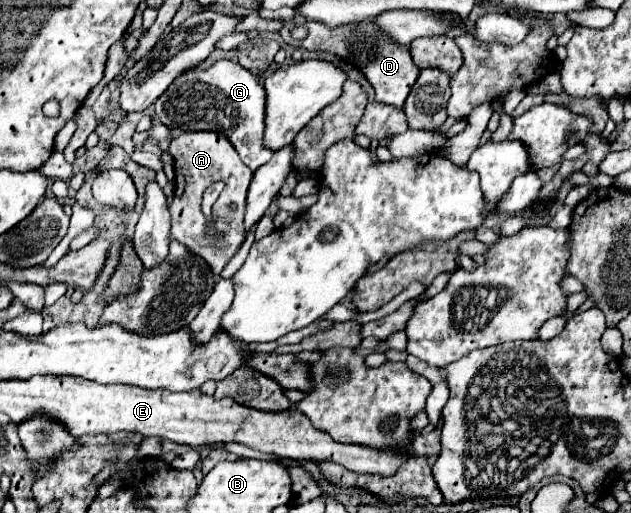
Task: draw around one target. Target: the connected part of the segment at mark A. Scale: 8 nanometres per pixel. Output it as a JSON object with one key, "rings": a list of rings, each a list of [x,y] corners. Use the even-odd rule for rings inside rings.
{"rings":[[[185,131],[171,139],[169,151],[175,159],[175,199],[169,205],[171,211],[171,237],[175,237],[185,247],[191,247],[197,255],[203,255],[211,269],[215,271],[215,277],[219,279],[221,269],[227,265],[227,261],[239,251],[243,239],[243,207],[245,207],[245,195],[247,195],[247,183],[251,183],[251,169],[239,159],[239,153],[227,141],[227,137],[213,133],[213,131]],[[223,181],[223,197],[213,207],[213,221],[215,231],[221,235],[221,239],[207,237],[207,219],[201,213],[201,197],[203,191],[215,183]]]}

